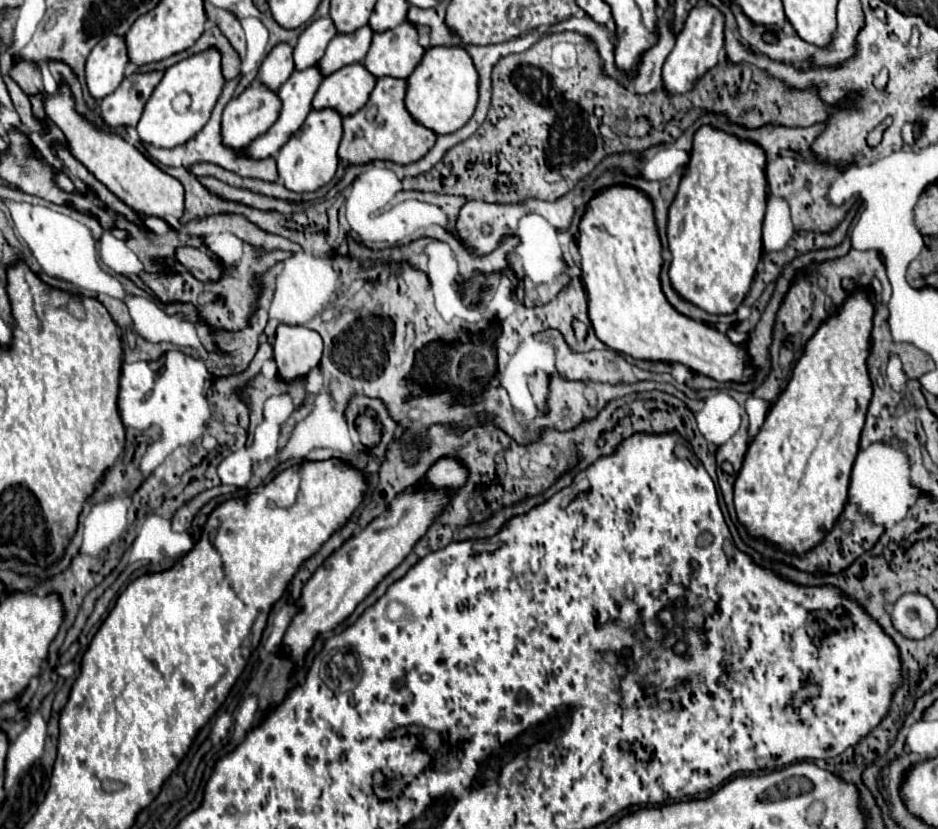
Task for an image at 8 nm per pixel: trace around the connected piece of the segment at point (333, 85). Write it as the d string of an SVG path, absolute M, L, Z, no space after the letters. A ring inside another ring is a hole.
M349 64L347 68L335 72L335 76L327 76L321 82L313 98L313 108L329 106L339 110L341 116L355 114L367 104L375 82L375 76L371 76L363 64Z

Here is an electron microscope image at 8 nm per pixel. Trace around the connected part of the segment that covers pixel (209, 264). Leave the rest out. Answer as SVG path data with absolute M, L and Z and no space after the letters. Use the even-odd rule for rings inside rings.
M191 246L175 248L175 260L197 280L205 282L205 280L217 280L221 276L217 260L197 248L191 248Z

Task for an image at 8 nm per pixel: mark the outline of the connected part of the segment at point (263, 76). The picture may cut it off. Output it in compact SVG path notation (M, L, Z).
M277 44L267 58L263 60L261 68L259 68L259 80L271 88L277 90L295 70L295 62L291 60L291 52L293 48L289 44Z

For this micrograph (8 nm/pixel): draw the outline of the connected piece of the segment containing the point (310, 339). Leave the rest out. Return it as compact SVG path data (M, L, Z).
M279 324L273 350L279 376L283 380L295 380L297 376L309 374L309 370L319 364L323 342L311 328Z

